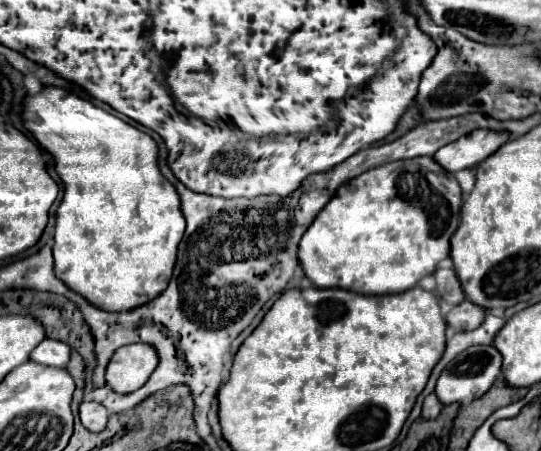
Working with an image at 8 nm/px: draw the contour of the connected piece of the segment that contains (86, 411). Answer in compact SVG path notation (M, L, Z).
M82 402L80 404L80 420L82 420L84 428L88 428L92 432L100 432L106 428L108 412L98 402Z

